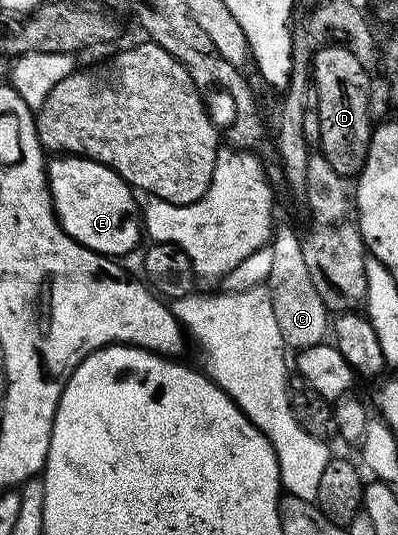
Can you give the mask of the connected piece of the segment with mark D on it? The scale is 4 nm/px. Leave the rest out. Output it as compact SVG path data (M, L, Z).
M326 43L311 56L311 88L315 93L315 107L319 114L319 152L331 162L331 170L346 178L360 173L369 153L371 123L369 124L370 73L340 44Z

